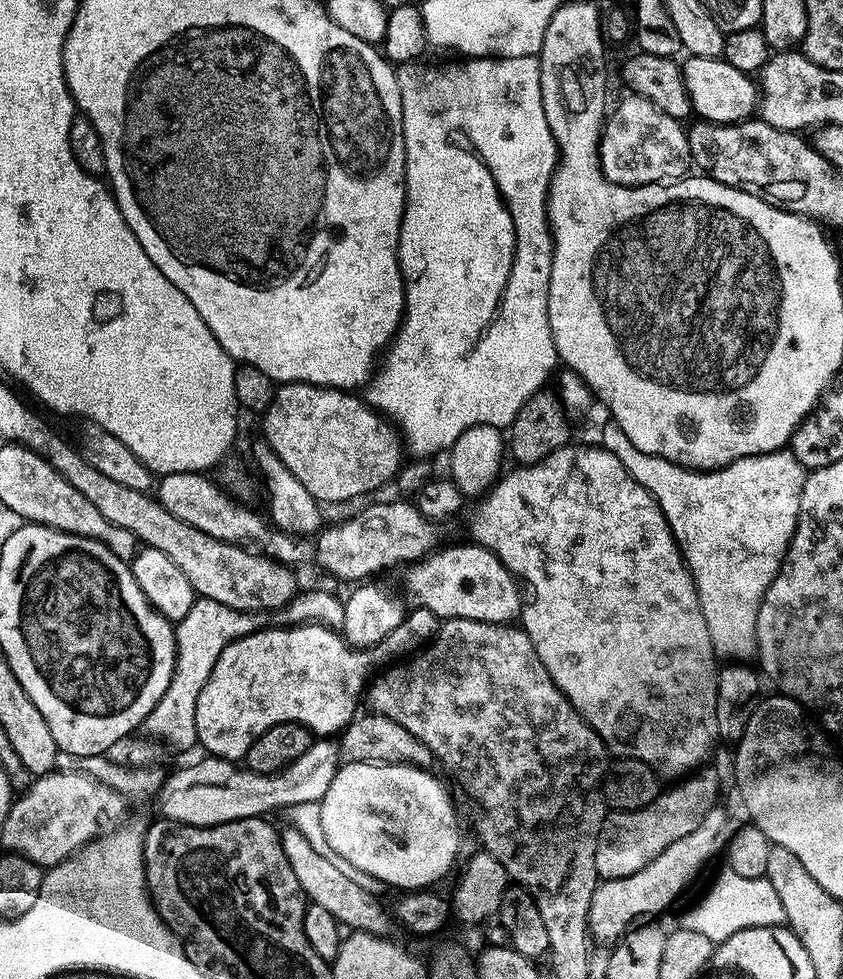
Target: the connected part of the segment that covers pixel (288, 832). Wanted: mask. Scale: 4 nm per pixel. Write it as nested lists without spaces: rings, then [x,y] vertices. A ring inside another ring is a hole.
[[[288,826],[285,829],[285,832],[281,831],[279,833],[281,850],[286,856],[286,862],[290,862],[290,870],[294,870],[294,878],[298,878],[298,886],[305,897],[311,903],[323,906],[329,914],[334,914],[336,923],[345,929],[369,932],[375,936],[388,936],[390,916],[385,905],[383,908],[367,892],[367,887],[364,884],[346,878],[329,860],[322,858],[322,854],[317,854],[311,848],[310,842],[306,842],[306,838],[302,838],[302,834],[297,828]]]

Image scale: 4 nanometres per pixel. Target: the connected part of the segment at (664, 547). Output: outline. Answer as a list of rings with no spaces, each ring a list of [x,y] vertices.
[[[570,442],[554,450],[554,454],[542,458],[542,462],[521,464],[513,467],[513,472],[505,471],[483,493],[479,501],[481,504],[473,510],[472,517],[468,520],[468,532],[472,535],[469,537],[480,547],[490,549],[509,568],[517,581],[522,582],[526,589],[522,600],[524,633],[528,635],[530,642],[534,642],[534,650],[538,650],[538,658],[542,658],[542,666],[546,666],[558,690],[566,694],[574,710],[578,710],[580,717],[603,738],[604,747],[613,753],[620,752],[616,754],[629,760],[651,764],[661,777],[684,778],[707,765],[704,763],[711,758],[716,740],[721,739],[718,724],[718,649],[712,642],[692,571],[688,568],[680,545],[676,543],[672,526],[668,524],[652,492],[639,484],[610,450],[595,443],[576,443]]]

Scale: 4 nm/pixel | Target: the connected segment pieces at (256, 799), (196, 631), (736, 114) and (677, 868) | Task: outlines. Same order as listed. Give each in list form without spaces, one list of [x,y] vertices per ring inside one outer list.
[[[332,738],[313,739],[305,752],[284,765],[279,772],[254,772],[247,766],[218,756],[205,755],[203,759],[165,778],[156,796],[159,815],[163,819],[190,826],[214,826],[238,818],[264,816],[275,808],[287,810],[298,802],[318,802],[330,788],[340,760],[337,741]]]
[[[306,590],[299,591],[294,599],[286,606],[275,610],[264,609],[262,611],[238,611],[232,607],[224,606],[220,602],[204,597],[197,597],[192,605],[190,613],[180,620],[174,628],[176,633],[176,660],[175,668],[172,670],[171,680],[166,692],[162,694],[151,712],[147,714],[142,723],[145,733],[152,738],[158,739],[161,743],[178,746],[184,750],[193,748],[197,745],[197,723],[194,722],[194,714],[197,713],[197,698],[202,686],[209,680],[210,671],[214,668],[221,650],[236,637],[249,636],[252,633],[260,632],[263,628],[272,627],[292,627],[293,624],[300,623],[321,623],[328,628],[340,630],[344,624],[344,600],[326,590]]]
[[[689,55],[688,61],[683,61],[682,71],[684,74],[684,85],[688,90],[688,97],[692,102],[692,111],[701,120],[709,124],[738,124],[747,120],[758,108],[758,84],[749,73],[738,70],[738,66],[730,66],[719,56],[694,56]]]
[[[713,810],[704,821],[704,826],[694,835],[677,844],[672,851],[664,853],[638,875],[597,883],[588,915],[589,935],[607,946],[615,945],[634,923],[658,918],[656,916],[678,905],[697,888],[704,871],[719,856],[721,859],[725,855],[729,839],[730,828],[724,825],[719,811]]]

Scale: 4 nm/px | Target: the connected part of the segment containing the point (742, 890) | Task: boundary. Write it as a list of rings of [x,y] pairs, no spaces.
[[[727,866],[722,870],[716,878],[720,889],[710,889],[704,896],[704,905],[701,908],[692,908],[685,914],[683,928],[694,930],[694,934],[727,938],[734,932],[741,932],[743,928],[775,928],[785,923],[782,901],[767,878],[751,880],[739,877]]]

